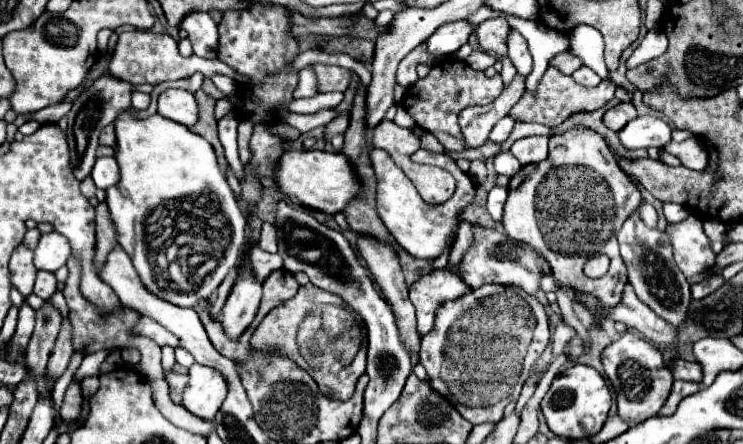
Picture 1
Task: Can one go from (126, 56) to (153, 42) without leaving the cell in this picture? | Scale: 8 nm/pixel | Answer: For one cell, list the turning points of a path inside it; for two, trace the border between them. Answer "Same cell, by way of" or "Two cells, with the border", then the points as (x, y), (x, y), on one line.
Same cell, by way of (141, 53)

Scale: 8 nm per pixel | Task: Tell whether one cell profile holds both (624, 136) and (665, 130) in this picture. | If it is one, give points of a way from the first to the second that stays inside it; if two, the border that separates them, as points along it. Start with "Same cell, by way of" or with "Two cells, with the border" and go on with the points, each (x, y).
Same cell, by way of (645, 133)

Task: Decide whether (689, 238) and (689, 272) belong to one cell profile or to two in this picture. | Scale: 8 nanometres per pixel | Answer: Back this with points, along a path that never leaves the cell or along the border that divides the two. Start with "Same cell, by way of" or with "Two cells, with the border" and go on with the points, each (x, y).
Same cell, by way of (693, 255)

